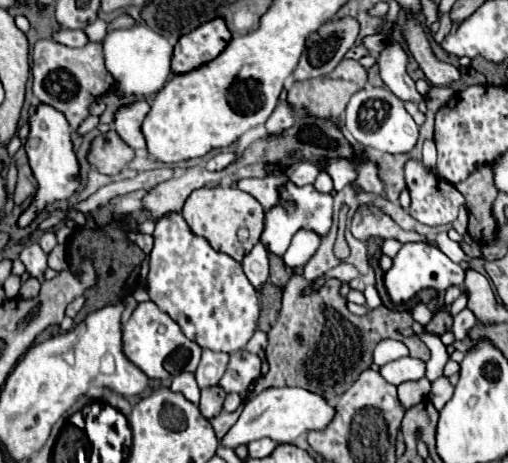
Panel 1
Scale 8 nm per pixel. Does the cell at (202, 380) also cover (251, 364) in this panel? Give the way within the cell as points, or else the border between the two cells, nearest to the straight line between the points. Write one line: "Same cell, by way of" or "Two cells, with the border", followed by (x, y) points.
Two cells, with the border (218, 386), (221, 377), (225, 374), (225, 369), (227, 368), (228, 360), (230, 359), (230, 354)

